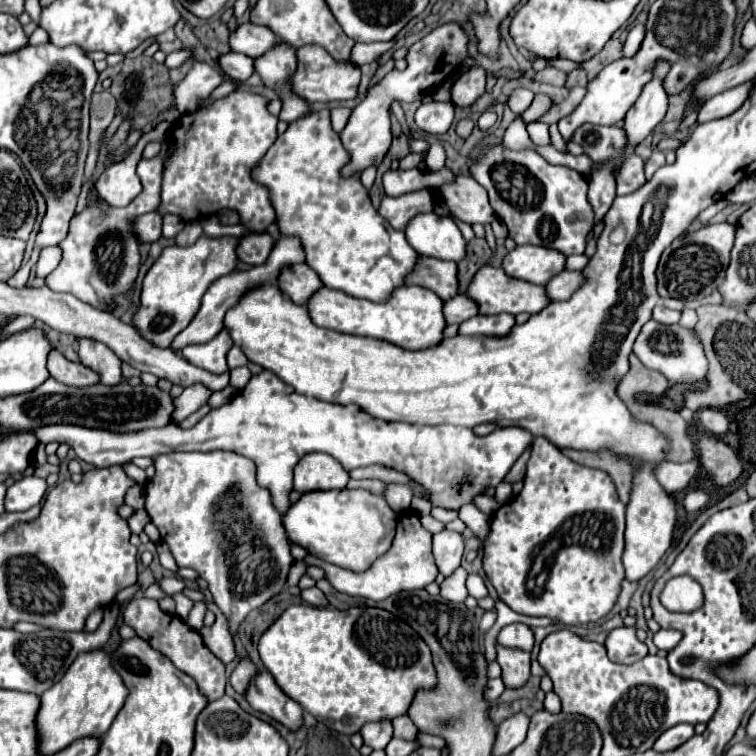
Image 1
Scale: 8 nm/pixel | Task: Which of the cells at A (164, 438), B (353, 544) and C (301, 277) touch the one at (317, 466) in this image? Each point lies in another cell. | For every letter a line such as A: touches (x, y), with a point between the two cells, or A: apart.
A: touches (321, 452)
B: touches (324, 490)
C: apart

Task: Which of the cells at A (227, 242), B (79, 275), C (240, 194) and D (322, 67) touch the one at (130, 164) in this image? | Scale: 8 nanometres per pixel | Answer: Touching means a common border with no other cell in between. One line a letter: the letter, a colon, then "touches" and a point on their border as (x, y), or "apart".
A: apart
B: touches (133, 199)
C: touches (170, 131)
D: apart

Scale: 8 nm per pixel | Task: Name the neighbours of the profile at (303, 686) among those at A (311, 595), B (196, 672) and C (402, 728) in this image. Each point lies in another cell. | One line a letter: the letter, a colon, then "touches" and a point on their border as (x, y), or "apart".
A: touches (313, 604)
B: apart
C: touches (399, 716)

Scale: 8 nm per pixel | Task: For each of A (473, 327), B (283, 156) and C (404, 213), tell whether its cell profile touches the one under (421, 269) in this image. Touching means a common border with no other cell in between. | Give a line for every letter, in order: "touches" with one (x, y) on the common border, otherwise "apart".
A: apart
B: touches (412, 270)
C: apart

